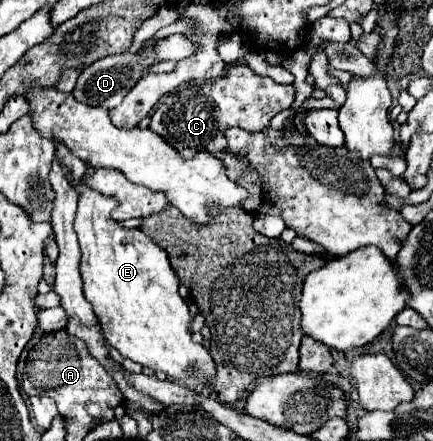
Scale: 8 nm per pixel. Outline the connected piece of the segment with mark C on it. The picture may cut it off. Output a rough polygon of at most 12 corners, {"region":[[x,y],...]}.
{"region":[[231,66],[169,94],[149,128],[185,160],[221,158],[229,180],[253,164],[225,130],[261,132],[295,90]]}

